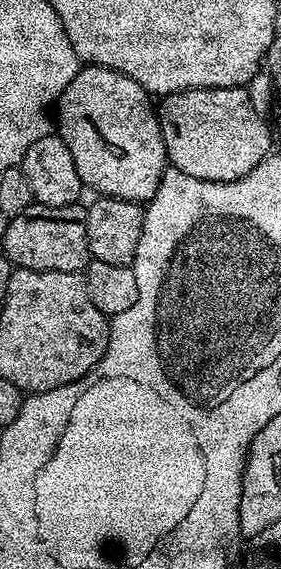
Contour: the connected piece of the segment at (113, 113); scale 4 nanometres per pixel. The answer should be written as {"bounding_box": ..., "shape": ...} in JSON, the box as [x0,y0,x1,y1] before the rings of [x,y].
{"bounding_box":[56,65,168,203],"shape":[[[86,65],[79,68],[76,79],[72,79],[72,83],[68,83],[68,87],[64,87],[61,97],[56,102],[56,133],[57,136],[64,139],[68,151],[72,151],[72,163],[76,163],[76,171],[87,190],[95,189],[95,194],[103,197],[119,197],[120,199],[128,199],[139,203],[148,203],[154,198],[162,182],[162,176],[166,174],[168,162],[164,139],[162,138],[162,128],[158,122],[158,110],[155,102],[150,101],[153,101],[151,94],[147,93],[144,87],[140,87],[140,83],[128,79],[128,75],[105,69],[103,65]]]}

